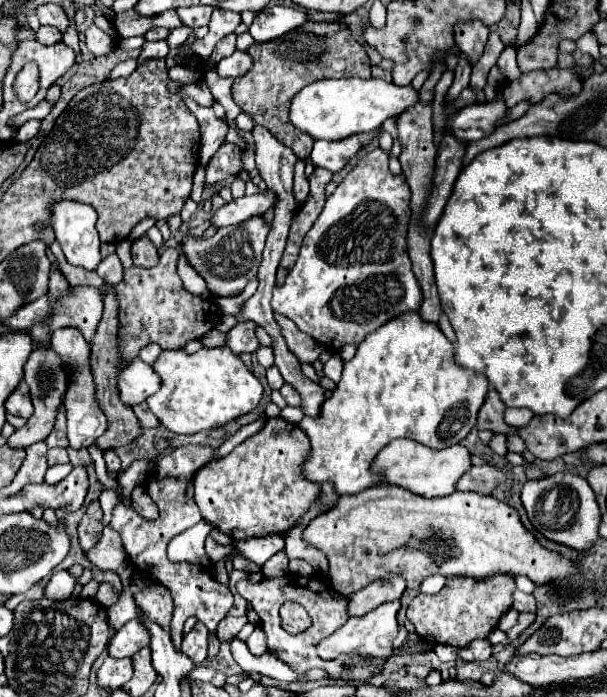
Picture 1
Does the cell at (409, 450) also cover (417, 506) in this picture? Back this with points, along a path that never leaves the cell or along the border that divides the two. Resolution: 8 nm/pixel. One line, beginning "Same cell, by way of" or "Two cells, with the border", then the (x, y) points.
Two cells, with the border (383, 481), (403, 489), (408, 489), (418, 496), (430, 498), (444, 497), (451, 495), (451, 493), (456, 493), (458, 490)

